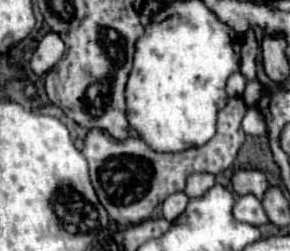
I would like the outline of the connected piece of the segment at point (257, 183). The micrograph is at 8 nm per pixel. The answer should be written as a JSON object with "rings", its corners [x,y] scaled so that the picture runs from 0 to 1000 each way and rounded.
{"rings":[[[821,673],[800,697],[800,753],[821,777],[876,777],[903,793],[910,761],[924,753],[917,697],[890,673]]]}

